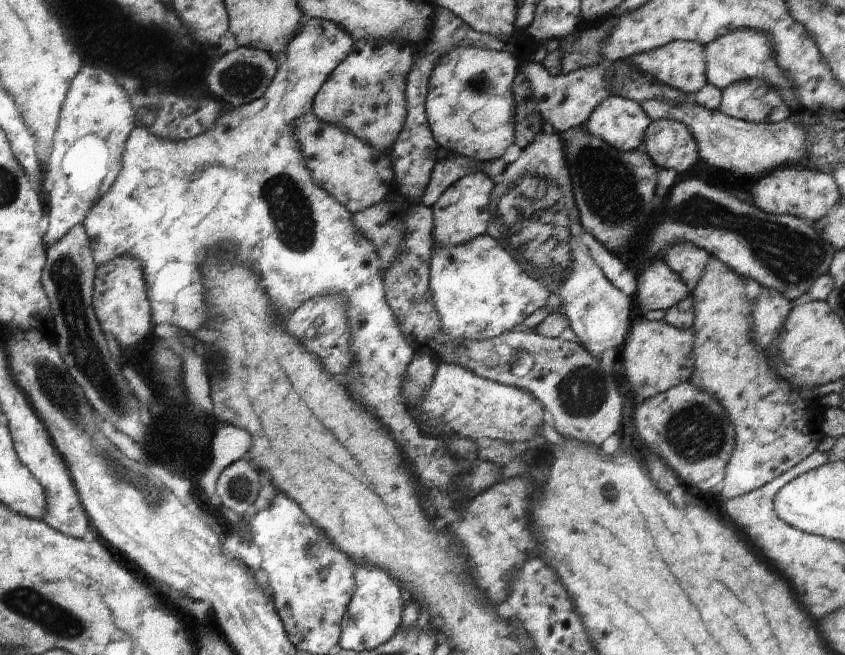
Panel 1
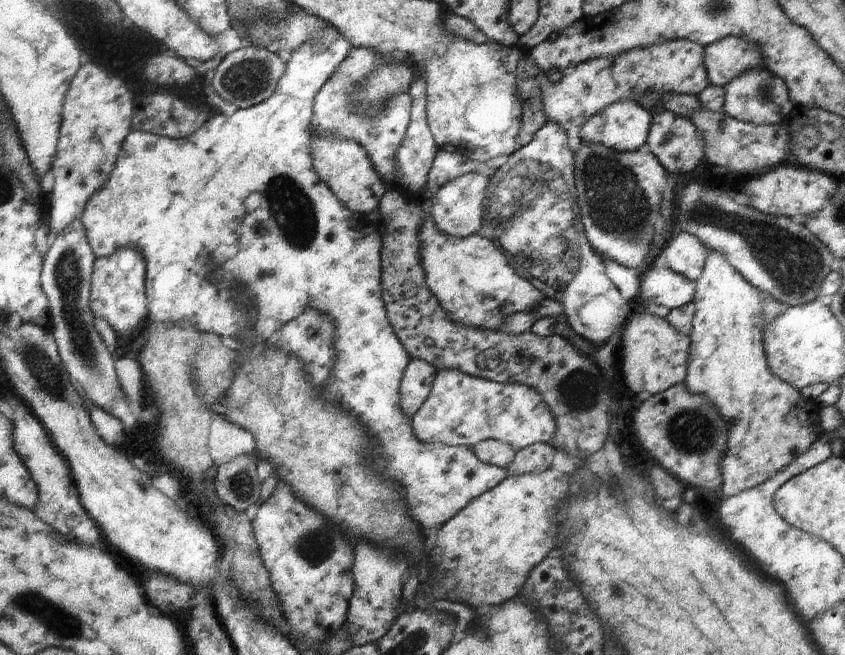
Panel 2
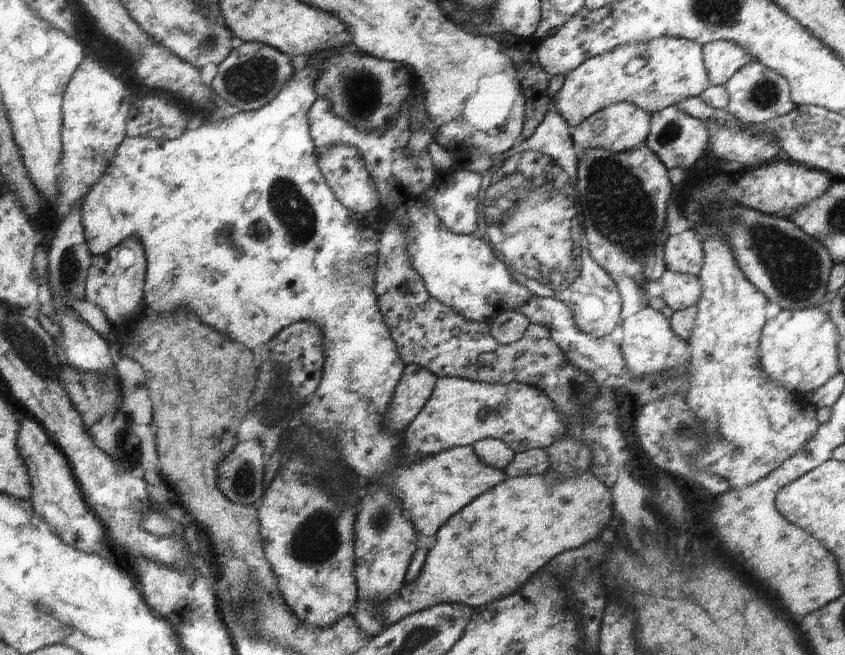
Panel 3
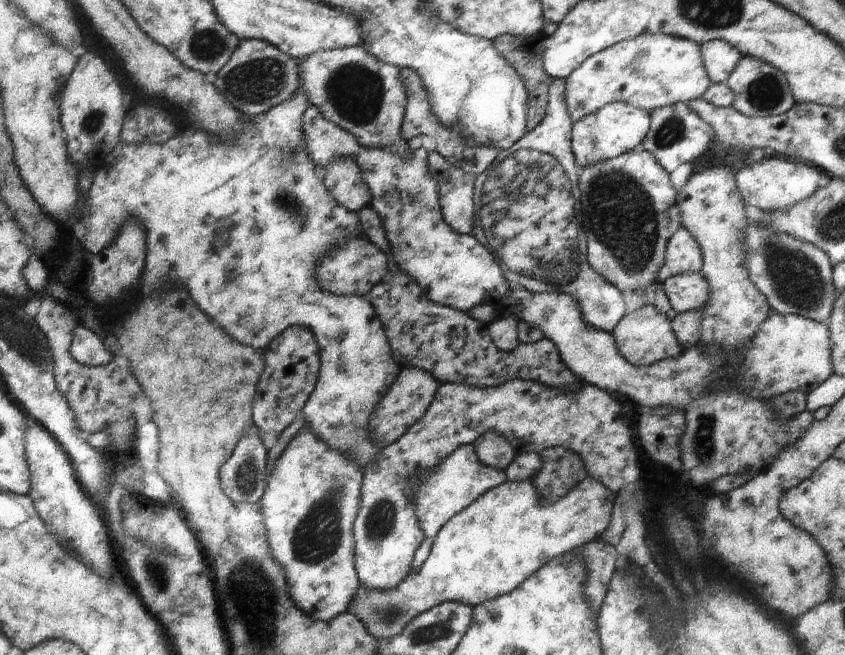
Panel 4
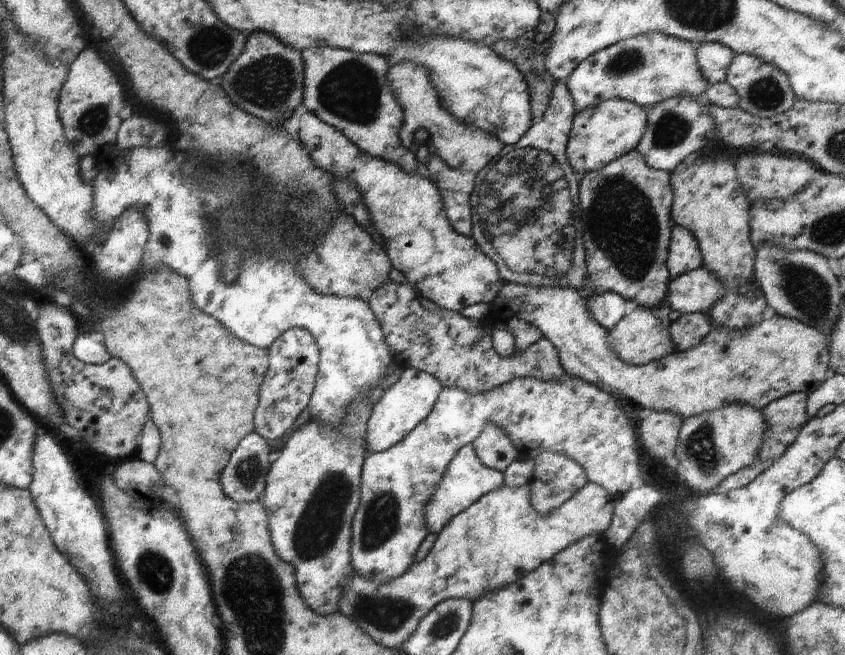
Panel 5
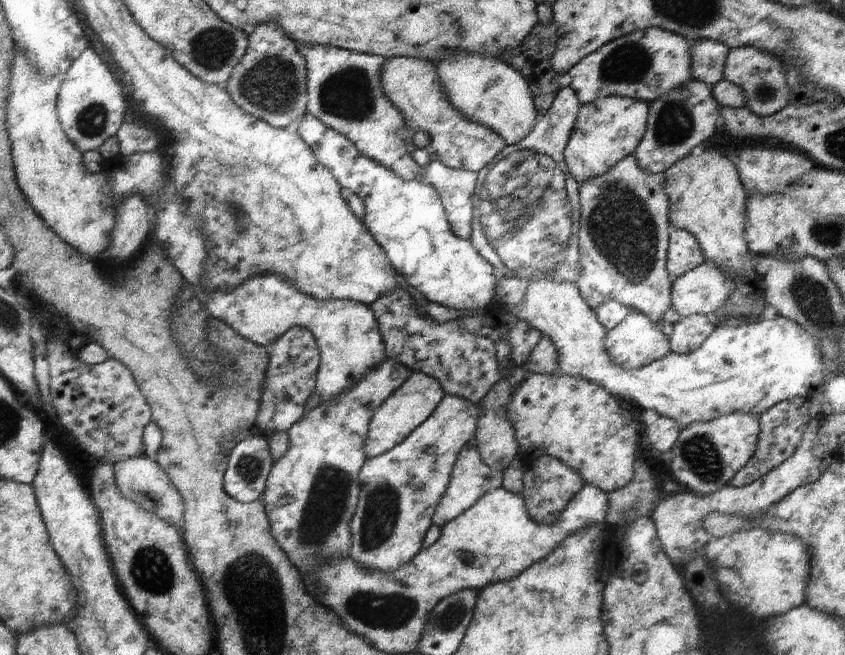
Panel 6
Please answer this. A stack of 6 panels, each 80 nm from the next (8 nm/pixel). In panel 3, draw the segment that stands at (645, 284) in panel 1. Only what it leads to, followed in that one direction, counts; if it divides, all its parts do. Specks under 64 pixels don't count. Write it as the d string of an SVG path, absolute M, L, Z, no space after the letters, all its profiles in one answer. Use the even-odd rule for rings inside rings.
M667 269L657 283L662 288L660 297L673 312L694 307L702 291L696 276L674 273Z

